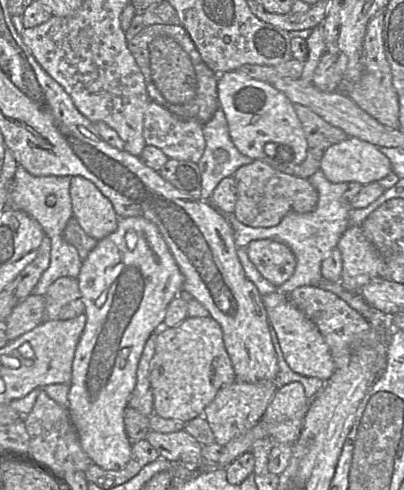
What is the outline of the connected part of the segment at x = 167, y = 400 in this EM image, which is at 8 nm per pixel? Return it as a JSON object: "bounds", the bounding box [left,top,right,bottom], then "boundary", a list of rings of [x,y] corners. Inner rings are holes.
{"bounds":[149,316,236,424],"boundary":[[[211,316],[187,317],[179,325],[157,332],[149,380],[154,396],[154,414],[183,424],[203,415],[218,391],[236,381],[220,324]]]}

